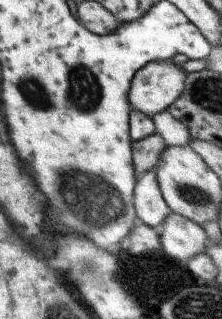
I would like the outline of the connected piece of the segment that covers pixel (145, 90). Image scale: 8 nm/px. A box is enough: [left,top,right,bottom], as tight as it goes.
[129,62,189,115]

